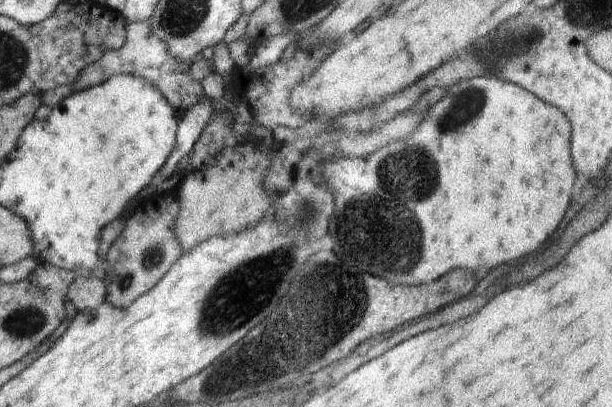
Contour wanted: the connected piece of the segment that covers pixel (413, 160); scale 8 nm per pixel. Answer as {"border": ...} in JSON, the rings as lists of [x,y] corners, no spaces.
{"border":[[[473,77],[448,86],[445,96],[427,110],[417,126],[403,138],[378,148],[366,157],[335,157],[320,160],[321,174],[330,194],[333,195],[334,202],[327,230],[332,238],[332,251],[341,260],[351,262],[361,272],[385,278],[389,284],[405,286],[437,280],[451,268],[467,268],[471,272],[477,272],[479,268],[489,270],[499,264],[515,262],[535,252],[551,236],[551,232],[557,230],[561,216],[565,216],[565,210],[569,208],[571,188],[577,178],[571,162],[569,138],[571,138],[571,124],[567,116],[559,108],[545,104],[525,88],[521,90],[521,86],[517,84],[505,82],[497,77]]]}

